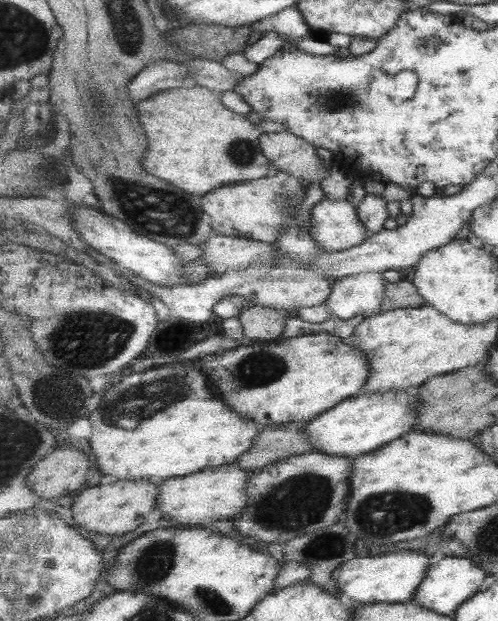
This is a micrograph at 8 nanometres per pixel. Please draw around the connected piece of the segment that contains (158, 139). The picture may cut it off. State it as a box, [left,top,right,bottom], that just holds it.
[135,85,278,198]

